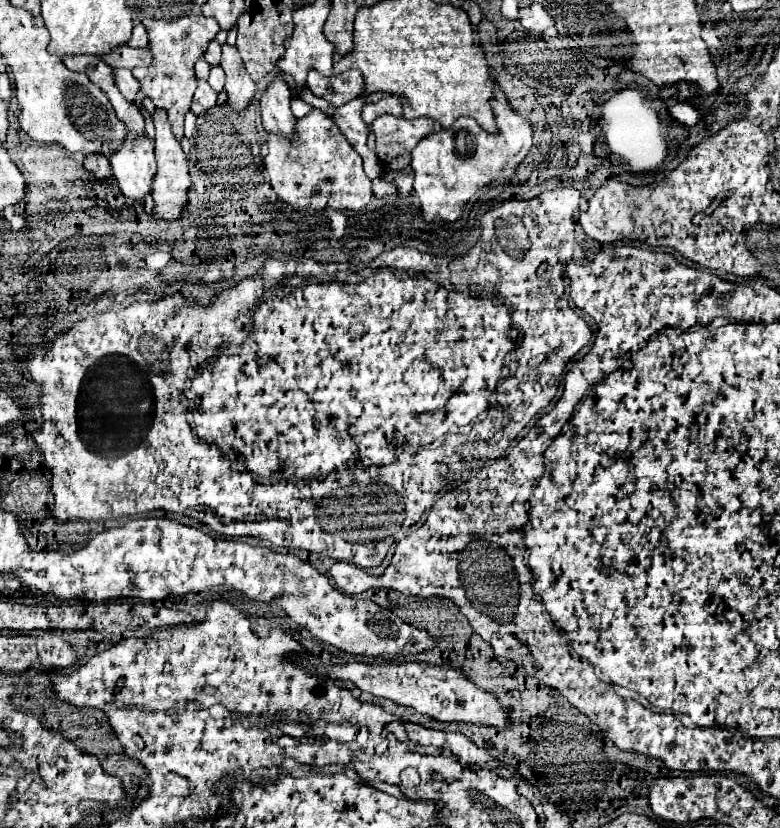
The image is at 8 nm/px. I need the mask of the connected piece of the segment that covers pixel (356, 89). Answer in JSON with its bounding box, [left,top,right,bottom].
[306,69,364,107]

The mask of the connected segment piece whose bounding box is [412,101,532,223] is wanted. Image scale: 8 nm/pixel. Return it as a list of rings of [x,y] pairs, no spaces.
[[[492,101],[492,107],[494,107],[494,113],[496,113],[496,121],[498,121],[498,131],[500,131],[498,135],[486,133],[474,119],[458,119],[452,125],[452,129],[430,133],[412,151],[414,193],[420,199],[422,215],[424,215],[426,221],[430,221],[430,223],[438,223],[438,221],[454,223],[454,221],[458,221],[462,217],[466,203],[474,197],[476,189],[482,189],[484,185],[490,185],[496,179],[512,177],[516,173],[516,167],[524,161],[526,153],[530,151],[530,147],[532,147],[532,127],[530,127],[530,123],[518,111],[514,111],[508,103]]]

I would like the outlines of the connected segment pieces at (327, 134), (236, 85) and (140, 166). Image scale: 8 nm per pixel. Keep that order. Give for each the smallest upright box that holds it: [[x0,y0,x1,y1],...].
[[266,109,372,213],[220,45,256,113],[110,133,156,203]]

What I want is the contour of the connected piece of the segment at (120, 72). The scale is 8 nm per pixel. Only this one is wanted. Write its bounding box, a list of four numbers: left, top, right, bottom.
[114,69,140,101]

